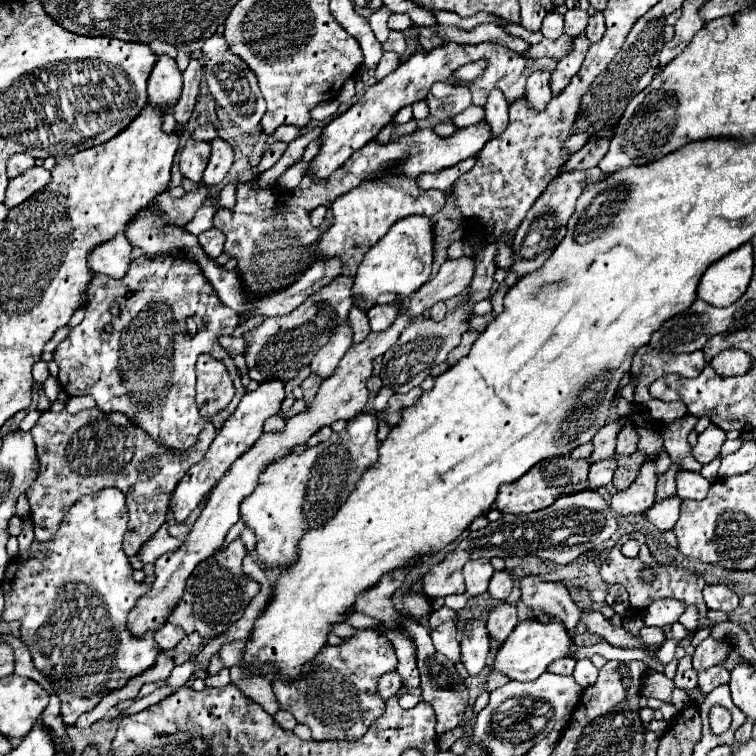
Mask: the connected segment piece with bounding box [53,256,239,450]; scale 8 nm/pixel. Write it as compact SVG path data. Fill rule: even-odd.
M141 256L129 264L129 272L121 280L101 274L93 276L87 288L83 322L71 330L53 354L53 360L59 366L57 380L69 396L89 394L103 412L121 412L149 436L161 440L167 448L187 450L195 444L197 434L207 424L207 420L201 420L195 404L195 360L203 352L209 352L219 360L231 360L231 356L227 356L227 352L219 346L219 336L231 334L237 324L239 314L219 300L217 292L193 260L173 256L151 260ZM131 290L135 294L127 298L127 292ZM111 300L121 306L119 316L109 314ZM107 324L113 326L111 334L103 330ZM189 324L195 324L195 334L191 334Z

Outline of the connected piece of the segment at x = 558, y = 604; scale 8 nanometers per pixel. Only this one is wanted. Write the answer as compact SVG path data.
M525 576L521 580L521 600L527 608L541 608L557 616L565 624L567 632L573 636L573 630L579 622L579 610L565 586L545 582L537 576Z

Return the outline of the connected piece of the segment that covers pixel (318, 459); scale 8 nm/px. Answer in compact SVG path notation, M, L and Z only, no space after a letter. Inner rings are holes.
M373 410L361 412L355 418L351 418L341 432L333 432L329 440L325 440L313 448L307 448L301 456L289 454L281 462L271 464L261 474L255 492L241 502L241 520L247 528L251 528L255 532L255 538L257 538L255 552L263 566L267 566L267 568L285 566L287 568L287 566L295 564L297 544L303 538L303 534L307 530L311 530L313 526L321 526L321 524L329 522L335 516L335 512L339 510L339 506L347 500L347 496L355 490L361 474L369 468L373 468L373 464L377 462L379 440L375 434L377 434L377 414Z

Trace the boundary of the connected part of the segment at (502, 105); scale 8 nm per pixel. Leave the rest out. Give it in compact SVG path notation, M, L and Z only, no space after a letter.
M493 90L489 94L489 98L487 98L487 104L485 104L485 112L487 112L485 114L485 122L489 122L493 136L499 136L505 130L505 126L509 122L507 108L509 108L509 104L507 104L503 92L501 90Z

